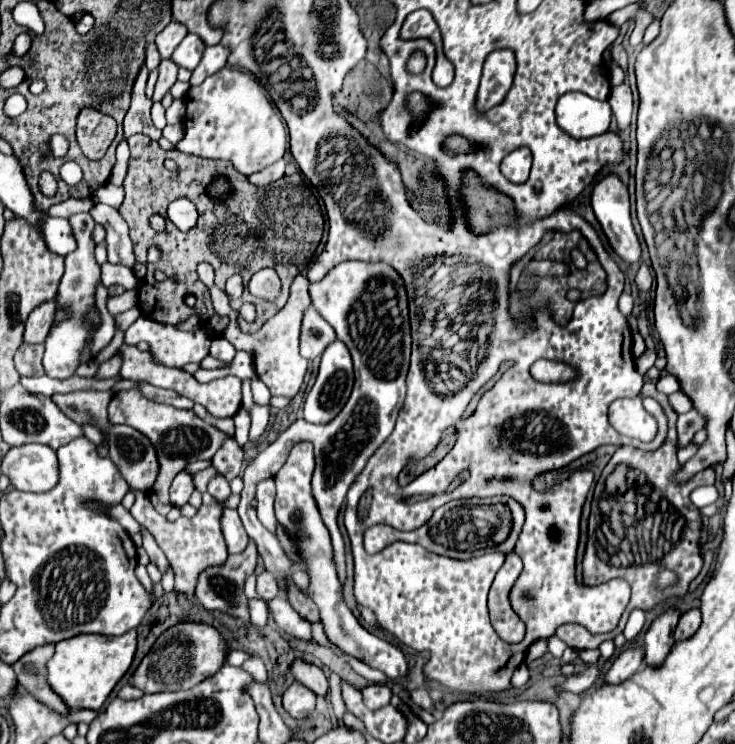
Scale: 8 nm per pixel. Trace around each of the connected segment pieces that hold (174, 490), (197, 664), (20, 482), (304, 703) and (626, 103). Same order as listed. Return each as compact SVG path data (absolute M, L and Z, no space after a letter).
M187 470L179 472L179 474L175 476L173 484L171 484L171 502L173 502L175 506L187 504L187 502L189 502L189 496L193 494L193 490L195 490L193 476L191 476Z
M183 622L169 628L157 638L151 652L143 658L143 662L131 676L131 684L143 690L145 694L193 688L201 680L213 676L225 664L225 656L227 656L227 644L213 626Z
M41 444L11 448L1 468L11 478L11 484L23 492L49 492L59 480L57 454Z
M293 682L283 692L283 708L293 718L305 718L315 710L315 694L299 682Z
M619 84L611 90L609 94L609 104L613 108L613 114L617 118L619 130L625 130L631 122L631 108L633 108L633 98L631 98L631 88L627 84Z

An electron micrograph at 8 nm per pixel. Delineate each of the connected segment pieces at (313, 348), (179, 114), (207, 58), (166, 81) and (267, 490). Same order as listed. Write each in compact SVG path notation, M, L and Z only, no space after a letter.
M307 308L303 312L301 322L301 336L299 336L299 350L301 356L307 360L313 360L323 354L323 350L335 340L333 328L319 316L315 308Z
M184 98L174 99L171 106L166 109L167 124L174 125L183 122L186 114L186 102Z
M209 46L199 62L199 66L193 70L193 76L191 76L191 86L199 86L207 76L219 72L225 64L227 64L227 58L229 58L229 48L227 46Z
M163 60L161 62L161 66L159 66L159 80L155 84L155 94L153 94L155 102L161 102L163 96L177 82L177 72L179 72L179 66L173 60Z
M273 478L257 482L257 490L255 490L257 516L265 524L265 528L269 528L271 532L275 532L275 524L277 524L275 514L273 514L273 498L275 498L275 482L273 482Z

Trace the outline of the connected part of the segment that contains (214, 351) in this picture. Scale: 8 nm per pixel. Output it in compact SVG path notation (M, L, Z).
M217 338L215 344L211 346L211 356L213 358L219 358L223 362L231 362L233 356L235 356L235 348L225 338Z

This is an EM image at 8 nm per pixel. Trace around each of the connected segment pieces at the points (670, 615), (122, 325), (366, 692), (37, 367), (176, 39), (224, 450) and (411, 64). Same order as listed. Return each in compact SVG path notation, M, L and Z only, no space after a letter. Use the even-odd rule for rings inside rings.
M667 610L663 612L647 630L645 634L645 664L651 668L657 668L663 664L671 648L675 646L673 640L673 630L677 626L679 612L677 610Z
M127 310L127 312L121 312L115 316L115 328L119 328L121 332L125 332L137 318L139 318L139 310Z
M373 684L373 686L367 686L361 690L363 694L363 700L365 700L365 706L371 708L371 710L377 710L377 708L383 708L389 704L391 700L391 690L385 686L385 684Z
M21 344L21 348L17 350L15 356L15 368L21 376L43 376L43 366L41 366L41 358L43 358L43 346L31 346L31 344Z
M171 22L157 38L155 38L155 44L159 48L159 54L161 58L171 58L173 50L181 44L181 40L187 36L187 26L181 24L181 22Z
M233 438L225 440L217 454L213 456L213 466L227 478L233 480L243 470L243 450L237 446Z
M417 51L411 56L407 63L407 68L413 74L419 74L425 68L426 60L425 56L421 51Z

